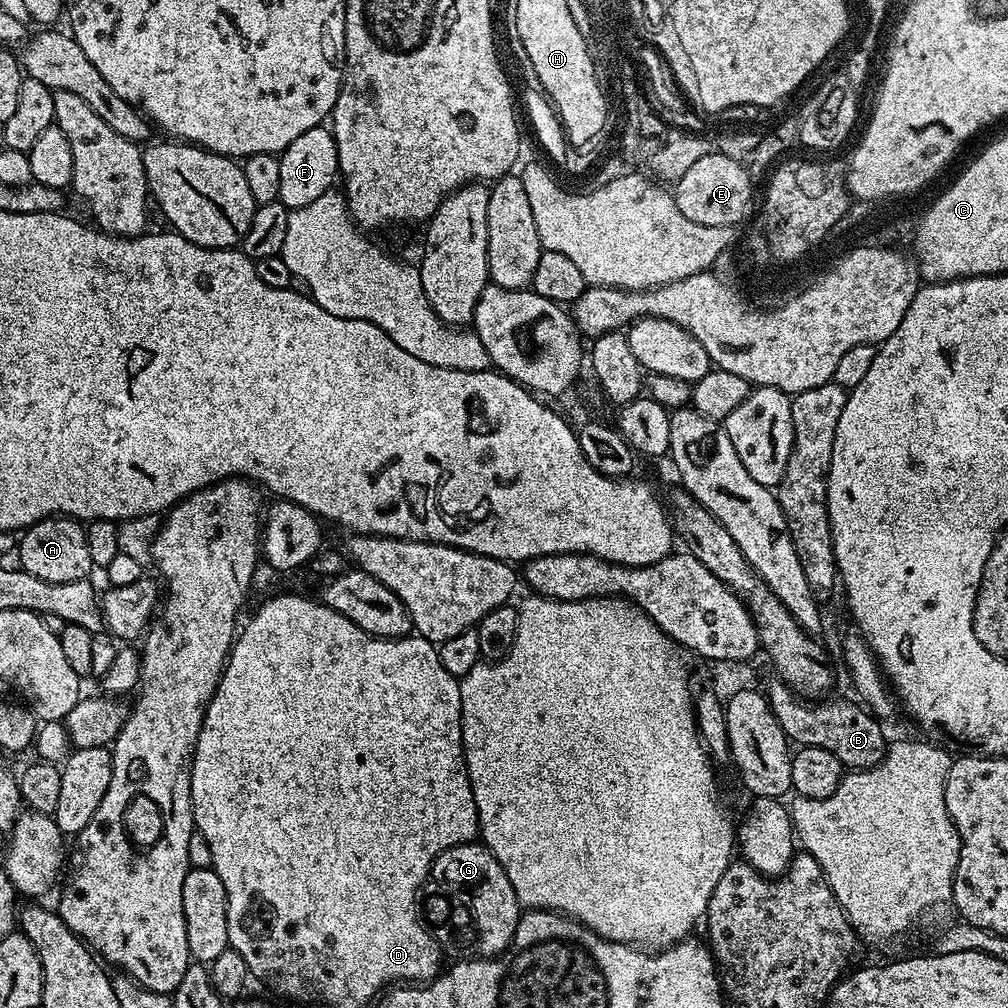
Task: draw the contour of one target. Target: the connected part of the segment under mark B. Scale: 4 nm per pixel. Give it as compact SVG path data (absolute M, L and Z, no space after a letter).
M772 678L766 687L766 695L768 705L774 710L774 718L778 718L778 726L782 726L793 745L830 750L830 754L834 754L834 758L838 758L838 762L848 770L873 768L882 762L888 752L890 740L884 737L884 728L880 725L883 723L867 708L851 699L828 698L823 702L809 702L798 698L797 692L779 678Z

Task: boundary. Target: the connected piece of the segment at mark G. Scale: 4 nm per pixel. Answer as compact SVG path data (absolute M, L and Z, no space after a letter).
M480 842L454 846L433 862L430 876L453 897L464 896L468 912L472 915L472 924L476 927L481 957L501 956L512 945L522 915L522 905L514 894L514 886L510 886L510 878L506 878L506 870L502 870L498 858L494 858L489 848Z

